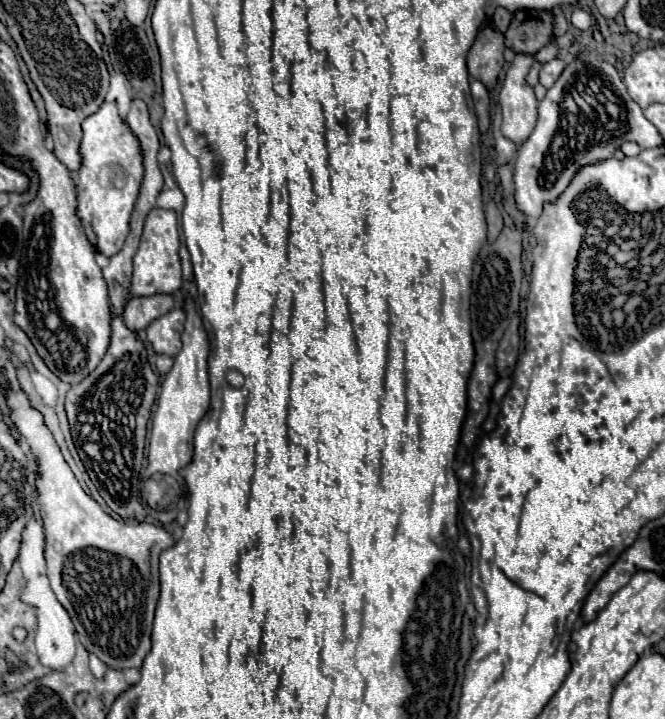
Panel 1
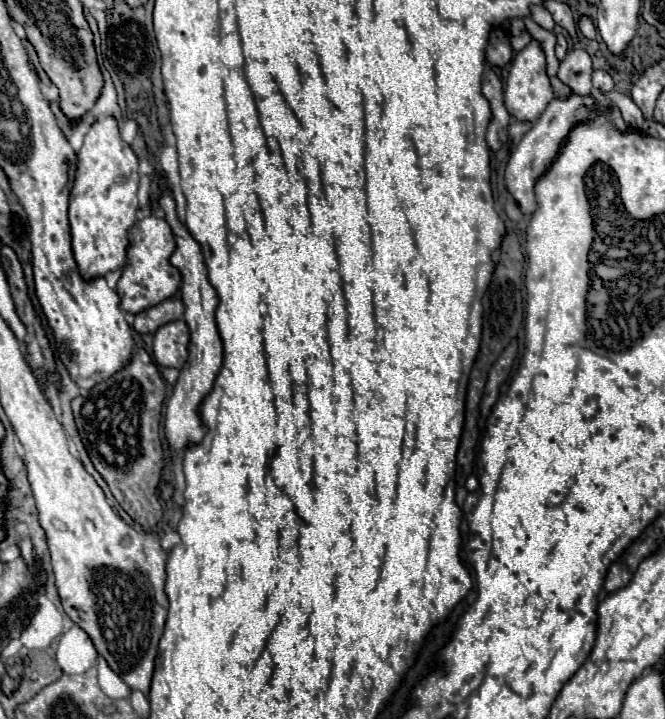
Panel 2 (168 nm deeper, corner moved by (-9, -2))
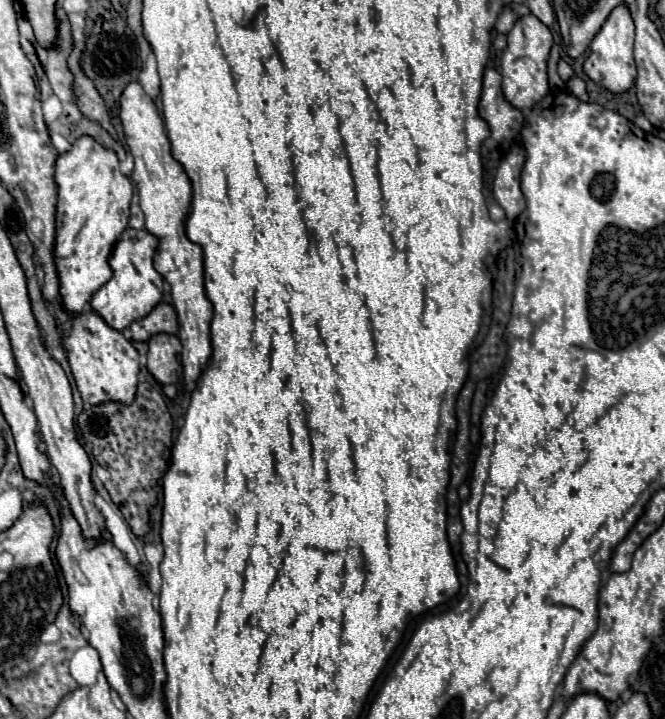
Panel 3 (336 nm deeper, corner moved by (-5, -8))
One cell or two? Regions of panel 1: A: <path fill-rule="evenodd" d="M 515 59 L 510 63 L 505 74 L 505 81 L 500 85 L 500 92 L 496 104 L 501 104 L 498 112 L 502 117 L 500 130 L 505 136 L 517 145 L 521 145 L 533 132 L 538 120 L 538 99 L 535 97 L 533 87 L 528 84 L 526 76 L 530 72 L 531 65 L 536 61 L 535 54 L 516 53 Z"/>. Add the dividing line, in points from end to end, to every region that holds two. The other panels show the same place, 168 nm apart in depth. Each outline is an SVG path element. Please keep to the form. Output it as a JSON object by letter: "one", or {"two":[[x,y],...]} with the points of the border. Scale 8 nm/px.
{"A":"one"}

